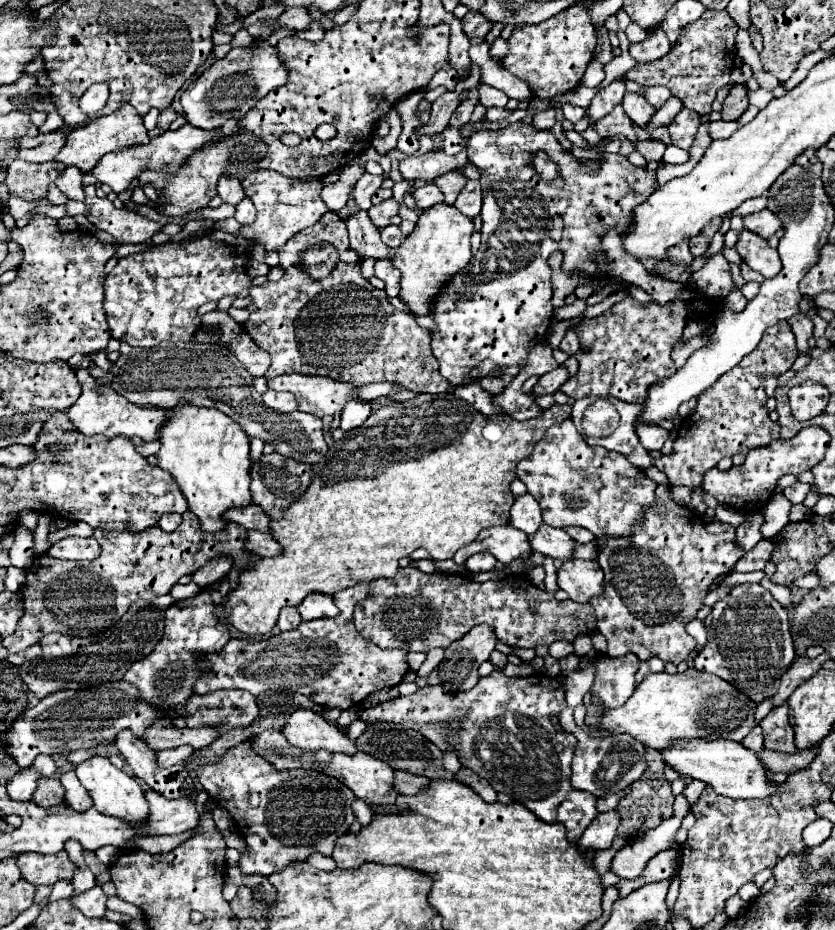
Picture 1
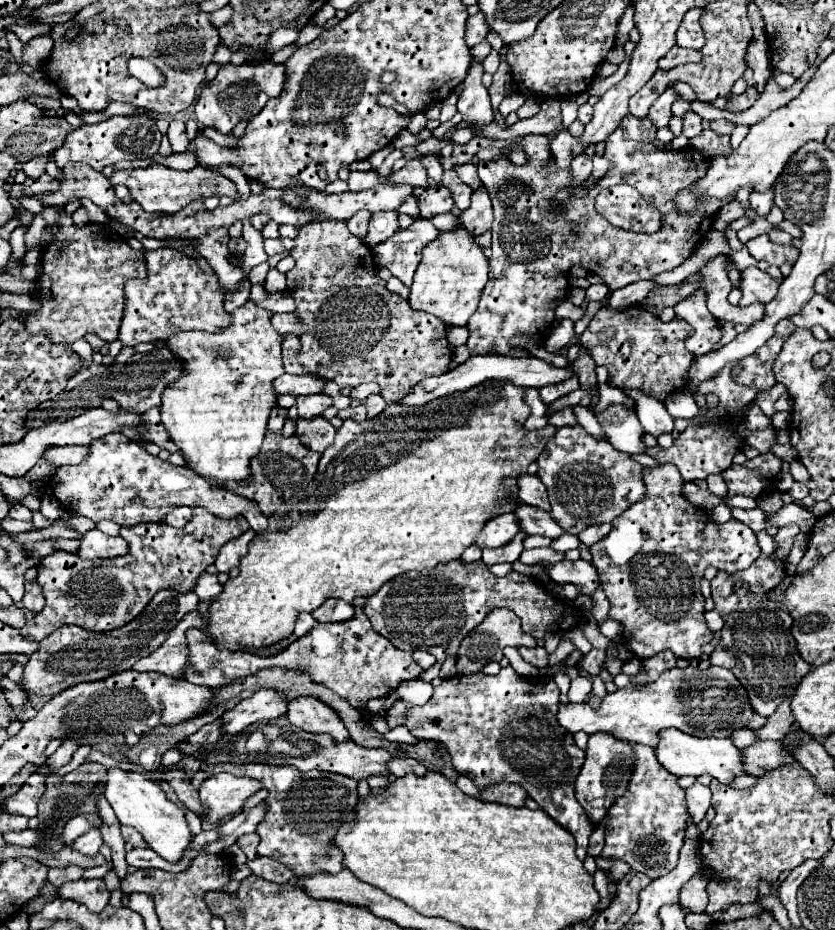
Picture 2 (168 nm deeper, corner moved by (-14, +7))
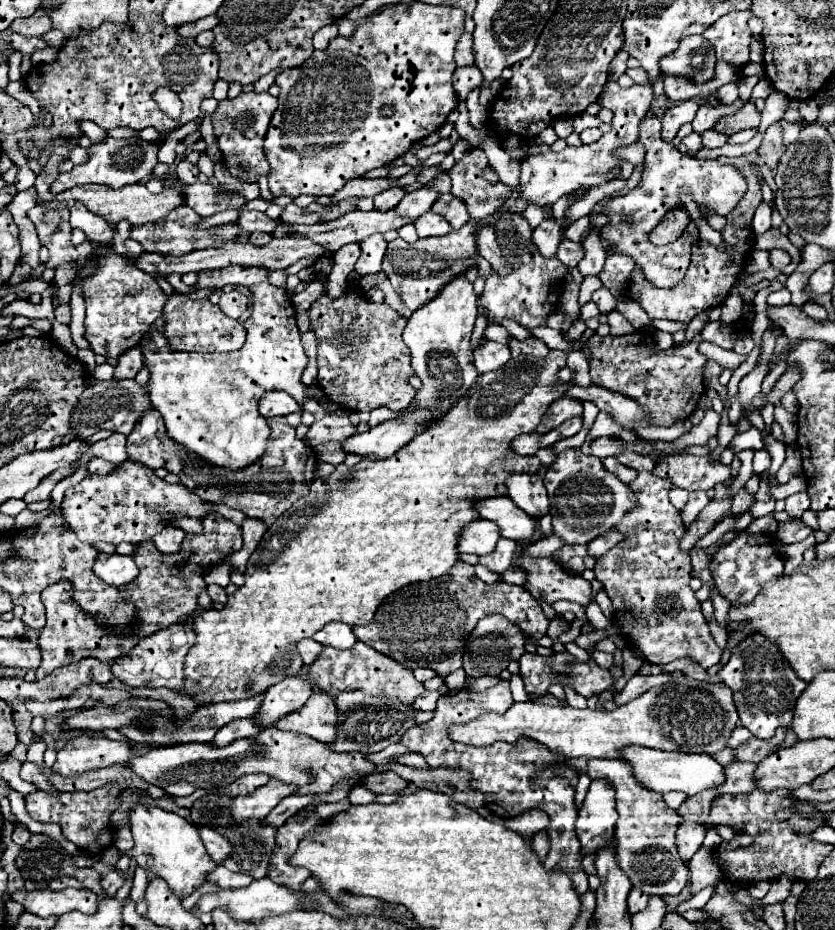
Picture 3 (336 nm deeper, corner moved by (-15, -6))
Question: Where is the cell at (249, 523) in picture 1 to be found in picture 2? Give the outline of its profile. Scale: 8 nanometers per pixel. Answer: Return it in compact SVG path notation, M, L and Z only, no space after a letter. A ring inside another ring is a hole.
M108 433L106 439L96 439L88 445L88 455L80 465L58 467L46 481L46 491L52 493L64 509L84 515L92 521L112 519L118 525L138 525L146 521L162 521L176 505L204 507L210 513L234 519L246 509L258 507L256 501L240 497L228 489L212 489L204 477L198 477L190 467L176 467L150 455L138 441L130 441L122 433Z

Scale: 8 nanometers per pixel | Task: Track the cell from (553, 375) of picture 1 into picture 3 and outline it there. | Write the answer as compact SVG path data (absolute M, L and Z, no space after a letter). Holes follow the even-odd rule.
M563 396L563 398L555 400L555 402L549 406L543 422L537 426L535 432L537 432L537 434L547 434L549 430L557 428L557 426L563 424L565 420L575 418L575 416L581 416L581 414L583 414L581 402L579 402L579 400L573 400L573 398L569 398L569 396Z

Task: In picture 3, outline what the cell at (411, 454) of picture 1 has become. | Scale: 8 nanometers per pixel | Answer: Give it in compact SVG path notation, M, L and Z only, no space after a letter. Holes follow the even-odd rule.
M549 350L545 358L525 354L511 358L511 364L479 374L467 396L441 422L417 434L391 458L379 462L363 458L355 468L349 468L347 476L335 476L333 472L329 478L315 480L309 496L299 498L283 518L269 526L259 542L261 546L247 560L245 584L229 596L225 608L207 608L193 618L197 642L185 658L185 684L179 692L199 704L237 702L265 694L275 682L299 674L303 660L297 652L297 642L311 638L327 622L369 624L377 606L395 590L447 574L459 560L455 550L459 526L477 518L473 504L479 498L507 494L505 480L511 474L535 474L539 470L540 460L513 454L511 442L519 434L533 432L549 404L565 396L569 386L557 376L565 368L565 360L567 354L561 350Z

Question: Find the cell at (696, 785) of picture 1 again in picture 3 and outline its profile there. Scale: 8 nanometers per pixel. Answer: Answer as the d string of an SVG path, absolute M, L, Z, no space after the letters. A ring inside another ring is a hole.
M691 822L681 824L681 828L675 832L675 840L677 840L675 844L683 862L689 862L693 858L703 838L705 838L705 826L693 826Z

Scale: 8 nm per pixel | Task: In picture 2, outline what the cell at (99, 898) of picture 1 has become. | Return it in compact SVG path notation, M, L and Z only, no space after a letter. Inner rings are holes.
M80 879L66 883L58 889L58 895L62 899L74 899L84 903L90 909L90 913L100 913L110 899L110 891L106 889L104 879L90 879L90 881Z

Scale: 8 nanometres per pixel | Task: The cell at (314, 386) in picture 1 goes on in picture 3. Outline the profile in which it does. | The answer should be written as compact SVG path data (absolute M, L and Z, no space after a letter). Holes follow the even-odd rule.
M267 392L265 398L259 400L259 414L265 418L287 416L297 410L301 410L301 406L295 402L295 398L291 398L289 394L283 394L283 392Z

